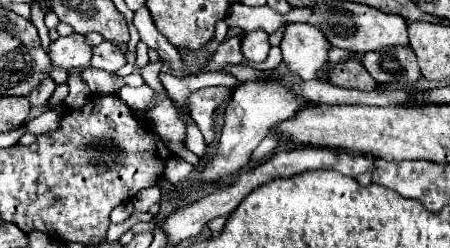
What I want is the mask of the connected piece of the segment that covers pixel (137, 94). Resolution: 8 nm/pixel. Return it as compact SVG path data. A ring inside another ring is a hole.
M125 85L125 87L119 89L117 95L119 95L131 109L143 111L143 113L147 113L149 107L151 107L151 103L157 101L157 93L155 93L149 85L141 85L141 87L129 87L129 85Z

